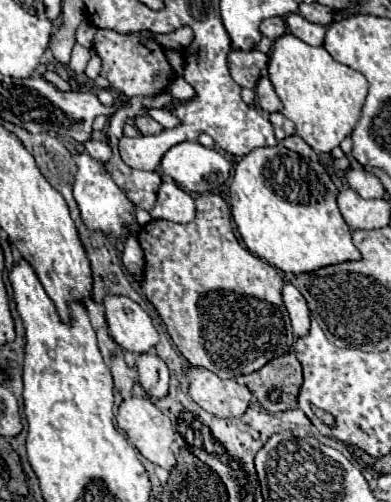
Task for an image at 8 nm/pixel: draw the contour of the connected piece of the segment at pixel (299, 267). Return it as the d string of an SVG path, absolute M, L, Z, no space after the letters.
M282 144L246 154L230 184L230 210L246 248L284 274L312 272L322 266L358 260L350 228L336 204L336 186L320 162L306 160Z

